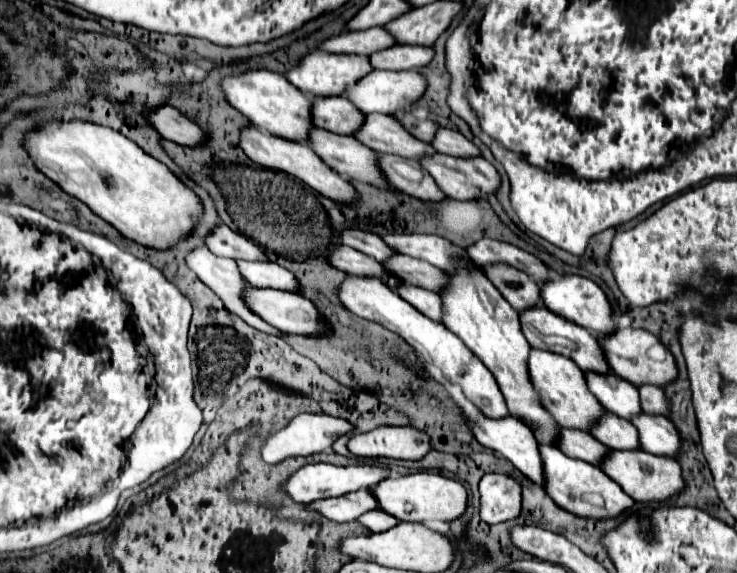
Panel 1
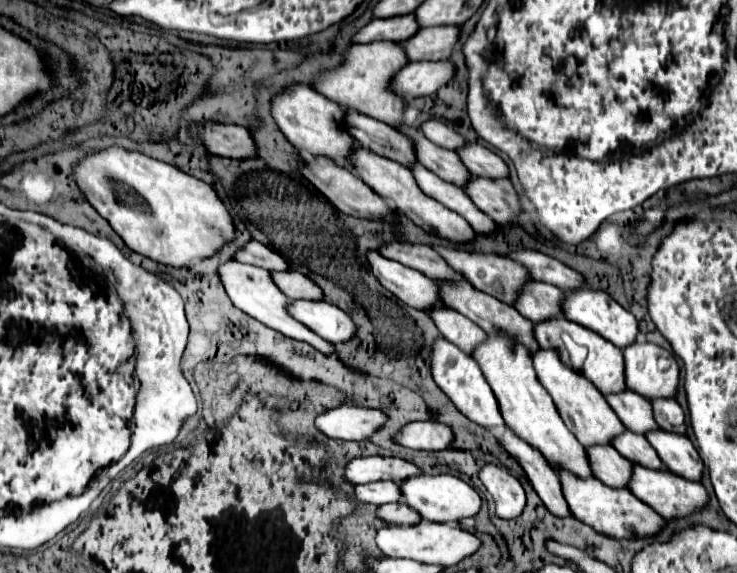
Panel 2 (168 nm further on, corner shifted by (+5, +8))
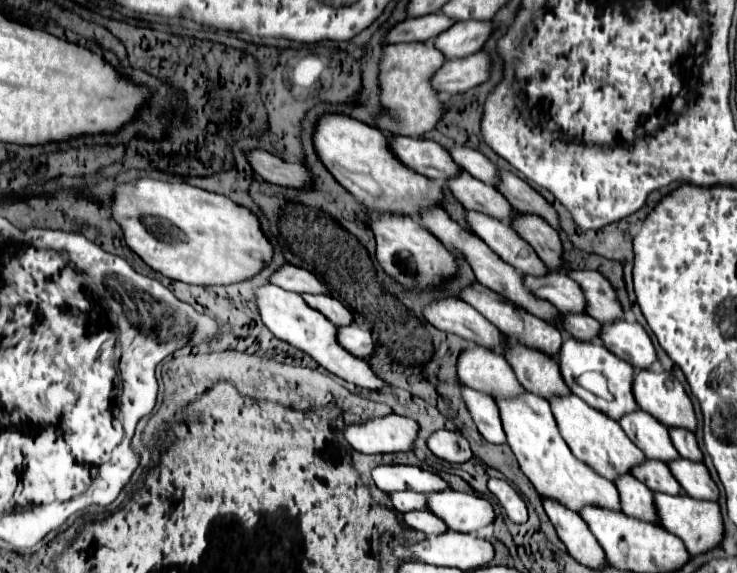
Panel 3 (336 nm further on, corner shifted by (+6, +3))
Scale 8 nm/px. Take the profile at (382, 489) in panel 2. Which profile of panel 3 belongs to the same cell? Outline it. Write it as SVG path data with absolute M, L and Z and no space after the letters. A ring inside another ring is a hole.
M394 491L394 493L388 493L388 497L390 497L392 507L400 513L406 513L412 509L426 509L424 495L416 491Z

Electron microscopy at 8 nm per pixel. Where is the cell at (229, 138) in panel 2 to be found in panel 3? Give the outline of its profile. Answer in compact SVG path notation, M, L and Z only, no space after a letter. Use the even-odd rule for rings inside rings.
M264 149L248 151L246 161L250 163L252 171L268 183L284 187L304 187L310 183L310 173L300 163L286 163Z

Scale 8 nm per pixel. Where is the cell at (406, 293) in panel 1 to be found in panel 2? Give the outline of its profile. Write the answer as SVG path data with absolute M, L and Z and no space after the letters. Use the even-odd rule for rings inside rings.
M433 308L429 316L433 318L441 334L463 352L469 352L469 356L473 354L473 344L477 344L477 340L485 336L485 332L477 324L451 308Z

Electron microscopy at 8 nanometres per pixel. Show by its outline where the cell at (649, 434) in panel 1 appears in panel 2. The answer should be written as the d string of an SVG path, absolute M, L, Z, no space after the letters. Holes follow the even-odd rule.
M657 430L647 432L647 440L657 450L659 458L667 468L673 468L673 472L689 480L701 480L703 462L687 436Z

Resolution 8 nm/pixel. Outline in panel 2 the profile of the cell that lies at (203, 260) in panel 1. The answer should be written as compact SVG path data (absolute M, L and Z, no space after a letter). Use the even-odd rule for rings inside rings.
M231 260L231 262L223 264L223 266L219 266L219 274L221 274L223 286L225 286L231 302L239 310L247 312L255 320L263 322L265 326L269 326L269 328L273 328L273 330L277 330L277 332L293 338L293 340L301 340L301 342L311 344L313 348L317 348L325 356L333 356L333 346L335 344L323 340L311 328L305 328L305 324L301 324L299 320L293 320L293 316L289 316L289 312L287 312L289 298L277 288L277 284L273 284L273 278L271 278L271 272L269 270L255 268L255 266L249 266L249 264L241 264L237 260Z

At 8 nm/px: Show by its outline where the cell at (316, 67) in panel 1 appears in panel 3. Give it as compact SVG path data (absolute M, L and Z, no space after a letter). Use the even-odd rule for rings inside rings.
M396 43L382 49L378 63L378 87L380 87L380 113L374 117L378 129L394 135L420 137L432 131L444 111L444 105L436 101L436 91L430 87L430 77L440 69L444 57L430 43Z

